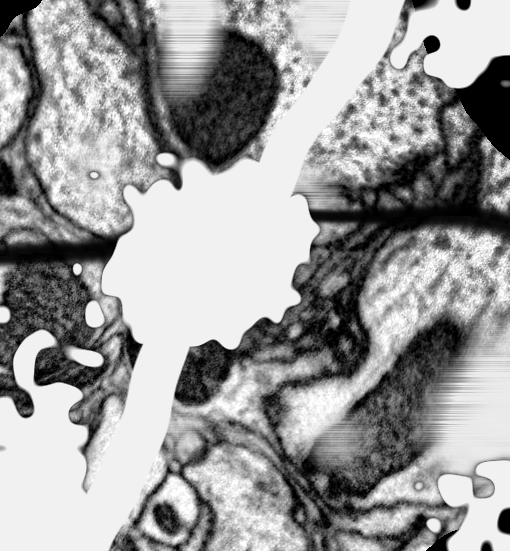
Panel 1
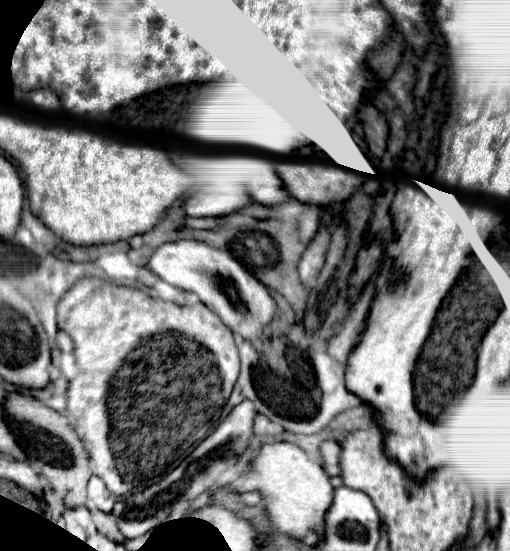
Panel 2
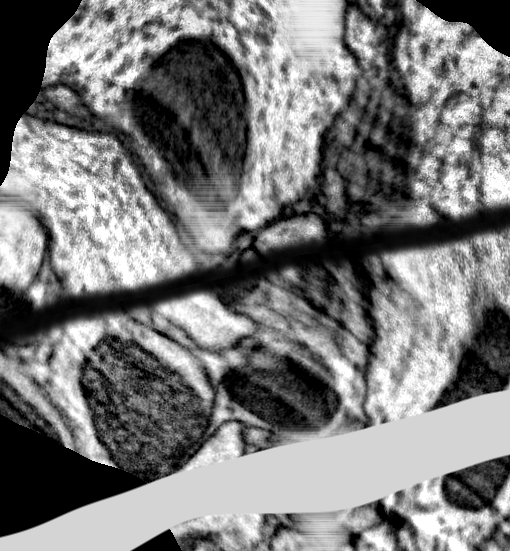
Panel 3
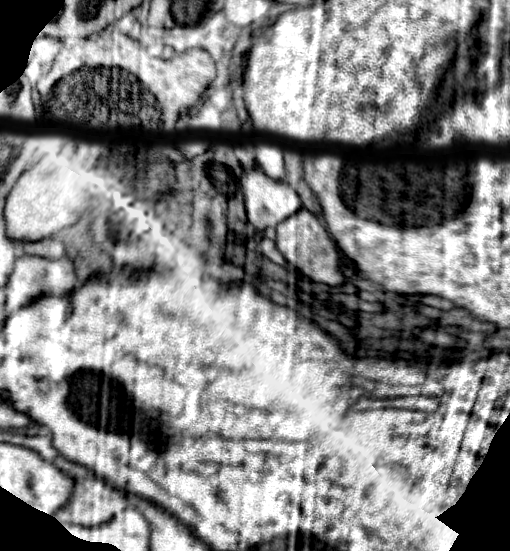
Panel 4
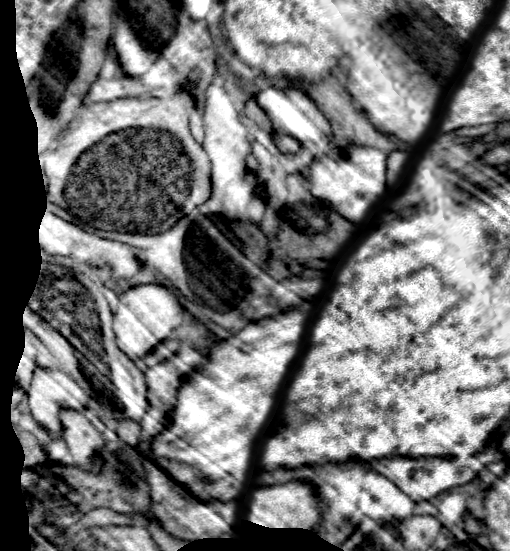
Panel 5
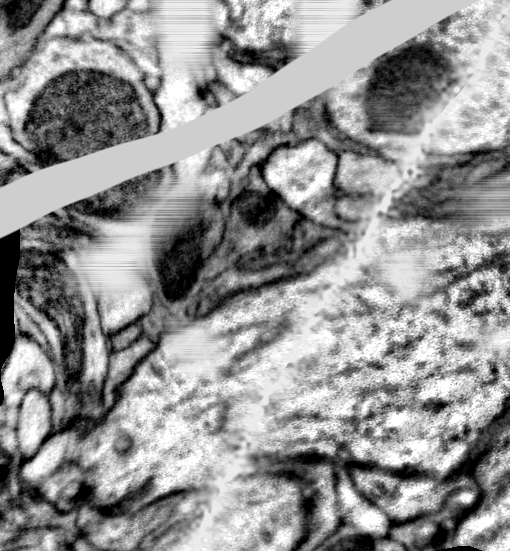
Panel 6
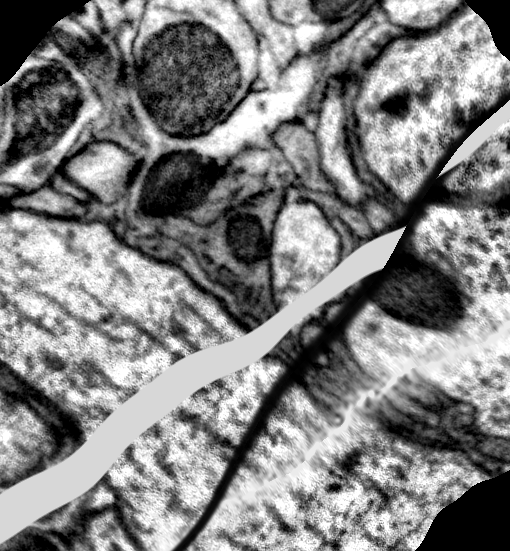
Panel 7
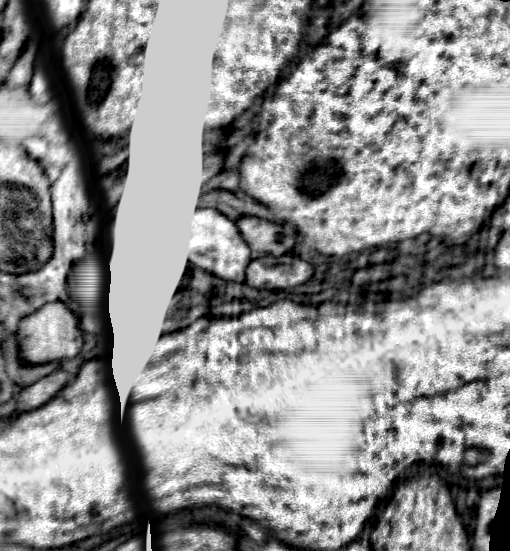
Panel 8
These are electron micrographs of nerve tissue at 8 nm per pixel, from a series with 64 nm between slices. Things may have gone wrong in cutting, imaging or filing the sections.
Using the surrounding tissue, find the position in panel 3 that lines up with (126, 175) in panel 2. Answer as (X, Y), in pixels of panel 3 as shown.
(145, 248)

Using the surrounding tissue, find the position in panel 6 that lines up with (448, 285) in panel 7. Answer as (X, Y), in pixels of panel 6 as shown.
(420, 67)

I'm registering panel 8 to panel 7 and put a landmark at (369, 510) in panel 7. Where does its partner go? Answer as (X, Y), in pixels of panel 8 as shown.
(438, 371)

